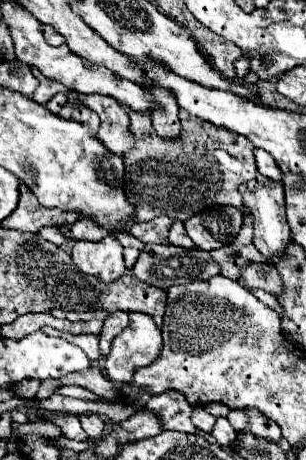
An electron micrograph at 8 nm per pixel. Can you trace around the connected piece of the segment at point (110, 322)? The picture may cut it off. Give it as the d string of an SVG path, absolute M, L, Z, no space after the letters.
M110 313L104 319L104 329L102 329L102 335L100 335L100 353L102 353L102 357L106 357L110 353L110 345L114 341L114 337L122 329L126 329L128 323L130 323L128 313Z

